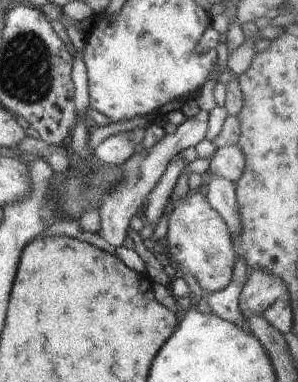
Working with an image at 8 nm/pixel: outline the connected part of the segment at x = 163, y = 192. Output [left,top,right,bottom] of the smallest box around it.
[145,156,186,226]

